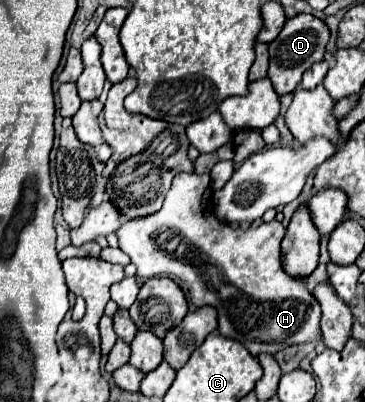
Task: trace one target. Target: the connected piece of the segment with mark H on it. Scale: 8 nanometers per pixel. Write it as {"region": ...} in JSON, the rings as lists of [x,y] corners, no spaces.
{"region":[[[179,173],[175,175],[173,185],[165,195],[163,207],[155,215],[131,219],[119,227],[119,247],[131,257],[131,263],[137,267],[137,275],[143,279],[169,275],[185,283],[191,295],[191,303],[195,307],[215,307],[219,315],[219,333],[243,343],[253,357],[259,357],[261,353],[275,355],[283,347],[295,343],[321,341],[319,301],[309,293],[305,279],[287,275],[281,263],[281,239],[285,235],[285,227],[279,221],[271,221],[261,223],[257,229],[241,231],[227,223],[221,223],[213,215],[211,195],[213,189],[209,173]]]}

